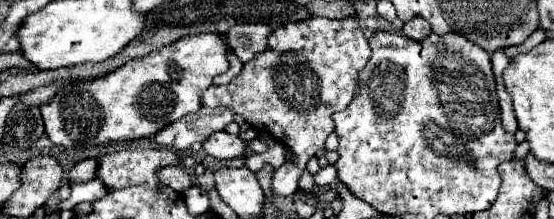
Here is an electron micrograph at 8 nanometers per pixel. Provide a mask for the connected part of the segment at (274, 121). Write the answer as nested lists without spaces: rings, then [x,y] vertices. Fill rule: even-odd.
[[[310,17],[304,21],[288,23],[272,31],[266,51],[244,65],[242,73],[228,85],[212,85],[202,93],[202,105],[218,107],[224,105],[234,113],[242,115],[258,133],[268,133],[272,139],[280,141],[284,147],[292,149],[296,155],[294,163],[284,163],[272,175],[272,195],[292,195],[298,187],[298,179],[306,167],[306,161],[324,147],[326,137],[334,131],[332,115],[350,105],[354,97],[354,87],[358,81],[358,71],[370,59],[370,45],[366,35],[358,25],[358,17],[346,19],[328,19],[328,17]]]

